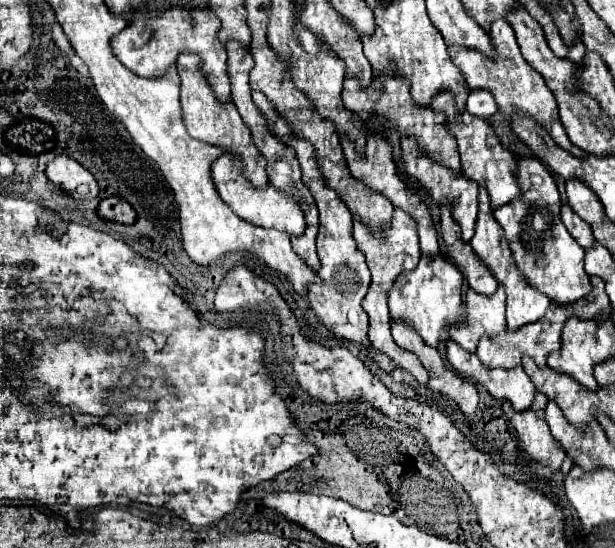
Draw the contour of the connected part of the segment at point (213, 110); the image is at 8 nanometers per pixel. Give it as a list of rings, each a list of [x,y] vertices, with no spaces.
[[[181,53],[177,57],[177,71],[181,77],[181,107],[183,107],[183,121],[191,137],[207,143],[219,145],[223,151],[239,153],[245,163],[245,173],[253,185],[267,185],[267,171],[265,171],[265,157],[259,153],[251,139],[251,131],[247,125],[243,125],[243,119],[239,111],[235,109],[233,101],[219,101],[215,91],[211,91],[211,85],[207,77],[201,73],[201,59],[195,53]]]

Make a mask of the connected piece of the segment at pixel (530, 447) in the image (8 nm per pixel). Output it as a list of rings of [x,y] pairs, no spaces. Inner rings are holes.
[[[535,391],[535,401],[531,409],[527,411],[513,411],[509,401],[503,401],[503,411],[513,423],[513,427],[519,433],[521,443],[525,445],[525,451],[539,463],[549,465],[551,469],[561,469],[561,463],[565,459],[565,451],[559,447],[557,439],[551,435],[549,425],[545,423],[545,405],[547,395],[541,391]]]

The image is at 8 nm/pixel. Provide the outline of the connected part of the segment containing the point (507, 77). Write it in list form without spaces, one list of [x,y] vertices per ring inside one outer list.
[[[495,19],[491,23],[489,39],[491,39],[491,45],[495,49],[493,57],[487,57],[487,55],[483,55],[483,53],[479,53],[475,49],[463,49],[461,45],[447,47],[453,63],[465,75],[467,89],[469,91],[473,91],[473,89],[487,89],[487,91],[491,91],[495,101],[497,101],[497,105],[499,105],[499,111],[505,115],[507,121],[511,121],[511,113],[531,115],[549,131],[549,135],[555,139],[555,143],[559,147],[563,147],[565,151],[573,153],[575,157],[583,157],[585,153],[579,147],[571,145],[571,141],[569,141],[569,137],[567,137],[567,133],[565,133],[565,129],[563,129],[563,125],[559,121],[557,101],[555,101],[553,93],[545,85],[543,77],[531,65],[527,65],[527,61],[523,59],[523,55],[519,51],[519,45],[515,41],[515,33],[513,33],[511,25],[505,19]]]

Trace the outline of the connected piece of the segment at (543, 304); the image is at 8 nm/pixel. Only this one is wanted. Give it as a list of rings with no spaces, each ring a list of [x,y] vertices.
[[[479,185],[479,217],[477,217],[477,223],[475,223],[475,235],[473,235],[473,239],[469,243],[475,249],[475,253],[481,257],[481,261],[493,271],[497,281],[507,289],[507,327],[519,329],[525,323],[539,321],[545,315],[547,307],[549,307],[549,299],[541,291],[527,285],[525,277],[519,273],[519,269],[517,269],[517,265],[513,261],[513,253],[509,249],[507,237],[505,237],[501,225],[495,221],[493,209],[491,209],[489,203],[491,201],[489,201],[487,189],[483,185]]]

